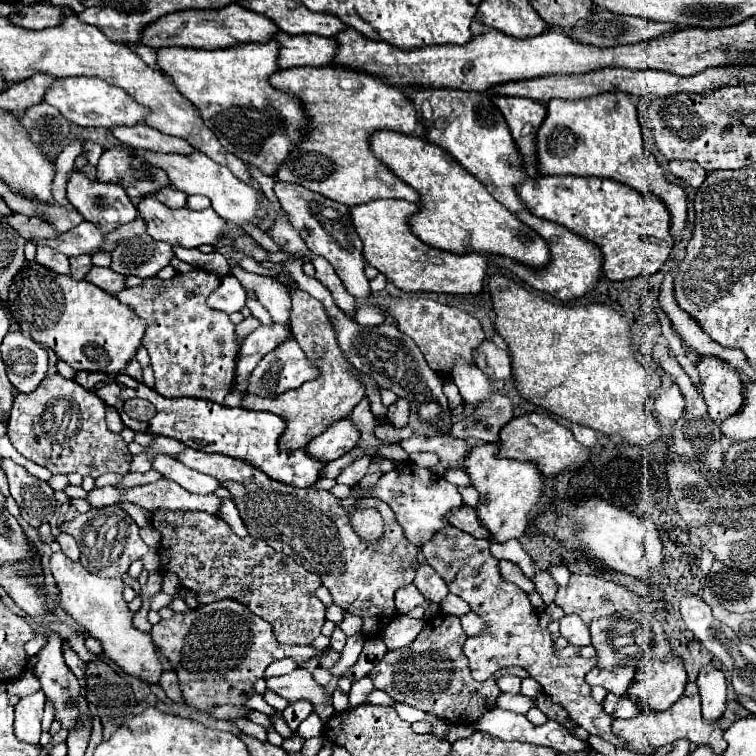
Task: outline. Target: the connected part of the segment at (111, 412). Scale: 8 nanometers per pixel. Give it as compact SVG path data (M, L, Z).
M107 407L107 425L111 427L111 431L117 431L117 433L121 433L121 429L123 429L123 421L115 407Z

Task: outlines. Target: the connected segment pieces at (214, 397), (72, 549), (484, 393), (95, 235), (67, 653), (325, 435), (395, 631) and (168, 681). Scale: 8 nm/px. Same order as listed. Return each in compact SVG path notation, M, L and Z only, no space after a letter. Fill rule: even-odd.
M195 269L185 275L175 275L173 279L145 279L139 287L129 287L117 293L117 299L131 307L137 317L147 323L147 331L143 337L143 345L149 351L151 367L155 371L155 391L163 397L195 397L195 399L209 399L215 403L223 403L225 395L233 389L235 381L235 363L239 355L239 339L235 335L235 325L231 323L229 315L223 311L211 311L207 307L207 295L217 289L221 277L211 271Z
M59 533L55 541L61 545L61 551L63 551L69 559L73 559L73 561L79 559L79 547L77 547L77 543L75 543L75 539L73 539L71 535L67 535L67 533Z
M457 361L455 369L451 373L453 383L459 387L459 393L465 401L465 405L477 407L485 399L489 399L495 391L491 385L491 379L479 371L479 367L469 365L467 361Z
M83 221L77 227L69 229L67 233L59 233L57 239L33 239L33 243L49 245L67 257L83 255L83 253L93 255L101 251L101 245L105 243L105 235L99 231L99 227L95 227L95 223Z
M63 643L63 657L65 657L67 667L69 667L69 669L75 673L75 677L79 679L79 683L81 683L81 693L83 693L83 689L85 689L85 681L83 681L85 663L79 659L79 655L77 655L75 651L71 651L71 649L69 649L69 645L67 645L67 643Z
M345 417L345 419L335 421L331 427L327 427L319 437L315 437L305 447L305 451L309 451L309 455L317 459L333 461L345 455L347 451L351 451L359 439L361 439L359 427L349 417Z
M407 615L393 619L381 633L383 643L387 645L387 649L399 649L401 645L409 645L423 629L425 619L411 619Z
M163 671L163 675L161 675L161 679L159 679L157 685L167 693L169 699L173 699L173 703L187 705L185 699L183 699L183 695L181 695L181 689L177 685L177 675L173 671Z

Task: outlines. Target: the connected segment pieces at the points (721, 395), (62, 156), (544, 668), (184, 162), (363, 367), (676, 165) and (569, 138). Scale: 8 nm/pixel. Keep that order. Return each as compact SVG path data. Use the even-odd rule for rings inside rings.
M703 359L697 369L711 419L720 422L737 413L744 399L738 371L719 359Z
M73 139L57 157L55 165L57 165L57 175L55 175L55 183L53 183L53 195L55 195L55 201L63 207L69 205L67 197L65 197L65 183L67 183L67 177L73 169L73 161L75 157L83 151L83 139Z
M445 527L429 543L425 543L421 551L427 563L445 579L449 591L467 601L471 611L481 615L489 625L483 635L469 637L463 645L473 679L485 681L503 667L521 665L535 681L541 683L543 693L569 713L569 719L575 725L583 727L589 735L603 737L605 741L623 747L623 739L611 731L613 719L597 701L593 701L591 687L583 679L585 673L597 665L597 657L585 659L581 655L573 655L569 659L559 659L555 655L551 633L547 627L539 625L539 615L531 607L527 593L501 579L497 559L489 553L489 539L475 539L455 527Z
M135 151L135 161L133 165L139 167L141 163L151 163L155 167L161 167L167 171L171 185L177 187L179 191L187 193L187 195L205 195L211 199L211 207L215 209L215 213L219 213L225 221L231 221L239 227L243 227L245 223L263 229L263 225L267 223L267 229L263 229L267 235L271 233L271 229L275 227L275 223L279 219L287 219L289 215L287 211L277 209L263 193L259 193L257 189L253 189L249 183L243 183L239 177L235 177L227 167L215 163L213 159L209 159L205 153L193 153L193 155L177 155L177 153L151 153L151 151ZM257 211L265 211L263 217L257 217Z
M244 257L240 263L246 271L275 278L280 273L289 273L297 285L311 293L313 297L317 297L319 301L323 301L323 305L327 307L327 313L331 315L331 321L335 323L335 331L339 337L339 347L343 349L343 353L347 355L347 359L365 375L369 375L379 387L383 389L391 389L395 391L399 397L405 397L411 403L411 415L409 415L409 427L413 429L413 437L403 439L401 447L405 449L405 453L435 453L439 457L439 463L445 467L459 467L463 469L463 463L471 451L467 439L457 439L451 437L451 409L447 403L447 397L443 395L443 381L439 375L435 375L435 371L429 369L423 353L419 351L419 347L415 345L413 339L407 339L407 335L403 335L397 325L393 325L391 321L385 321L381 325L373 325L373 327L365 327L359 325L355 321L351 321L347 315L343 315L343 311L335 305L329 289L325 285L321 285L317 279L307 277L301 269L301 261L289 261L279 269L266 269L259 265L253 258Z
M669 161L669 171L673 175L685 179L693 187L699 187L703 183L703 179L707 177L707 171L703 171L703 167L699 167L697 163L691 163L691 161Z
M601 93L579 101L551 99L547 103L547 117L537 133L539 167L545 175L615 179L645 195L661 199L671 211L671 231L685 231L687 193L683 187L673 185L657 159L645 151L637 107L627 93Z

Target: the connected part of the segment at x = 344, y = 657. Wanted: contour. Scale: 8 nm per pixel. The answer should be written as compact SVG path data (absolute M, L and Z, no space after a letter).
M357 633L353 637L347 637L347 645L341 651L341 661L331 669L331 673L335 675L335 679L331 679L333 685L337 685L337 677L343 675L357 661L357 657L359 657L359 653L363 649L363 641L365 641L365 635L361 635L361 633Z

